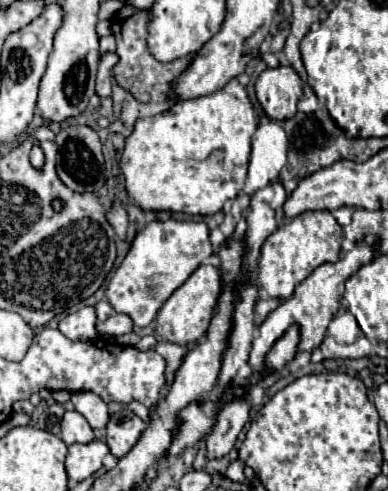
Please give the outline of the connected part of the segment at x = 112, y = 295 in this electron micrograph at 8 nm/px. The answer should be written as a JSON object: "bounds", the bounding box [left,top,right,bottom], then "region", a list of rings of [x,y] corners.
{"bounds":[106,221,214,327],"region":[[[154,221],[148,223],[142,231],[138,231],[138,235],[132,241],[132,247],[126,255],[126,259],[122,261],[122,265],[116,269],[116,273],[112,275],[108,289],[106,289],[106,297],[110,301],[110,305],[118,311],[128,315],[136,327],[148,327],[152,323],[152,319],[156,317],[158,309],[162,307],[162,303],[192,275],[192,271],[214,253],[210,239],[208,239],[210,231],[206,227],[206,223],[202,221]]]}

